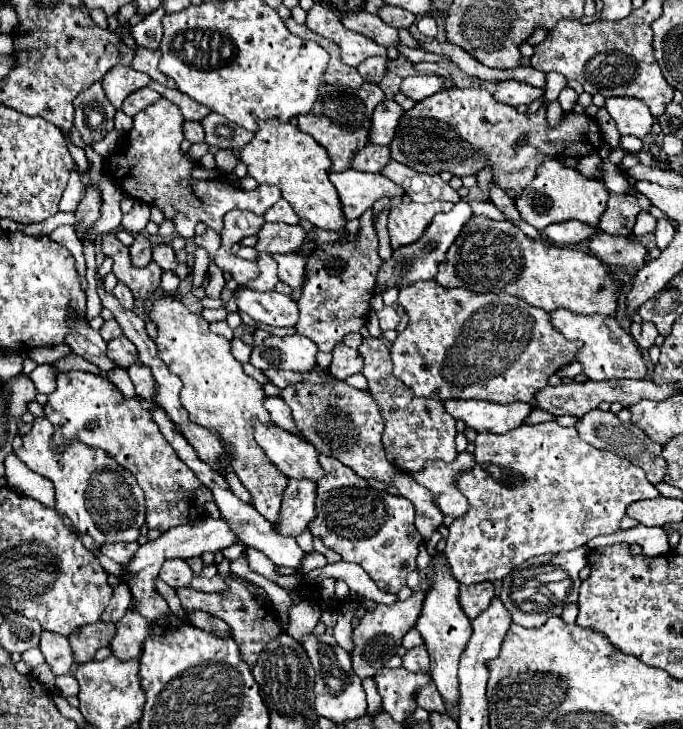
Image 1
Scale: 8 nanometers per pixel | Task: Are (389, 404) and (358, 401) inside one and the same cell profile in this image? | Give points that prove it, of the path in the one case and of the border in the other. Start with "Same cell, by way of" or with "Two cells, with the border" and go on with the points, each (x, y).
Two cells, with the border (369, 392), (379, 406), (380, 414), (384, 419), (385, 428), (381, 441), (386, 458), (398, 470), (412, 475)

